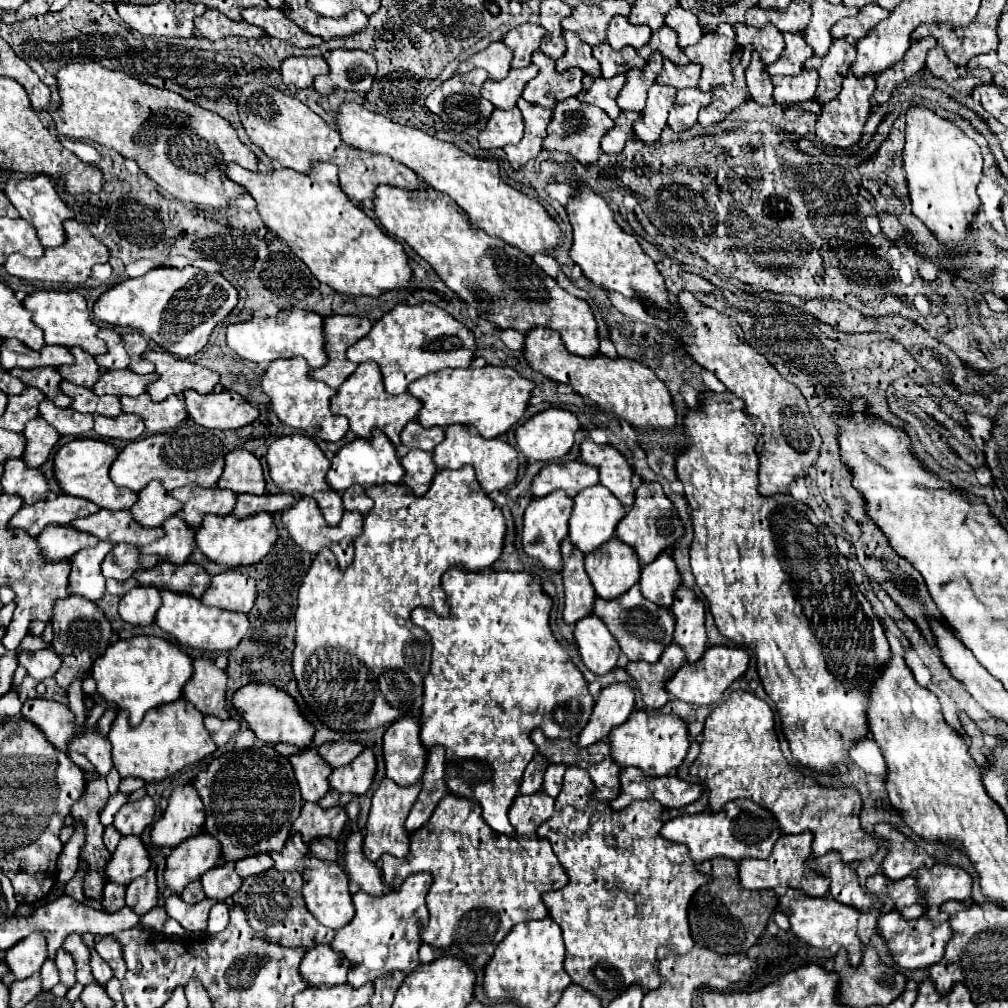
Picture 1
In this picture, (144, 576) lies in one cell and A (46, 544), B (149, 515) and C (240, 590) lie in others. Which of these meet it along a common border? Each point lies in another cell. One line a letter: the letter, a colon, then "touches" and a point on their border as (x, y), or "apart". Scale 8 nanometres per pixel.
A: apart
B: apart
C: touches (207, 588)

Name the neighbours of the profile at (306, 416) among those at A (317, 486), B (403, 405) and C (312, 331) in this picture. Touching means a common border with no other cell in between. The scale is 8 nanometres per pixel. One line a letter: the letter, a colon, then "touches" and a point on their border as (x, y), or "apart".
A: touches (305, 434)
B: touches (338, 414)
C: touches (294, 357)

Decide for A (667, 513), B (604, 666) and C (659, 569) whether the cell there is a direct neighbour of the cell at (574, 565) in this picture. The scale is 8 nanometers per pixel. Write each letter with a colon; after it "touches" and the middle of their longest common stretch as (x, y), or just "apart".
A: apart
B: touches (582, 618)
C: apart

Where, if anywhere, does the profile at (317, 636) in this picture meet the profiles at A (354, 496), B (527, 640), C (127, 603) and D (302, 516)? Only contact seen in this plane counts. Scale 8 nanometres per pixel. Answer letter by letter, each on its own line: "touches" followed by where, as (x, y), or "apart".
A: touches (372, 500)
B: touches (431, 645)
C: apart
D: touches (353, 549)

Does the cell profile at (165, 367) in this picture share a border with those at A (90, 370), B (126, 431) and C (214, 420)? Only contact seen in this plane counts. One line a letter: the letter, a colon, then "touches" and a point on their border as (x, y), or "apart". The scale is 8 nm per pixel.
A: apart
B: apart
C: touches (200, 392)

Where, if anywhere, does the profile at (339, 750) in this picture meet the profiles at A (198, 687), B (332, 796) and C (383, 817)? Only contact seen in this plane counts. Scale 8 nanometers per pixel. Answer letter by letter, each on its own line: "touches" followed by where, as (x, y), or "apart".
A: apart
B: apart
C: apart

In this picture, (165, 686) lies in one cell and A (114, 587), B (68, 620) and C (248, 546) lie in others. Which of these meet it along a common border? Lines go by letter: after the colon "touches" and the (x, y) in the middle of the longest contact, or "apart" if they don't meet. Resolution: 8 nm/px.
A: apart
B: touches (96, 659)
C: apart

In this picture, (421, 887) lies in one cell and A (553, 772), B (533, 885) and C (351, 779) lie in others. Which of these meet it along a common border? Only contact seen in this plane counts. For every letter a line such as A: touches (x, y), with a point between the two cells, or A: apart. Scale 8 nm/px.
A: apart
B: touches (425, 898)
C: apart

